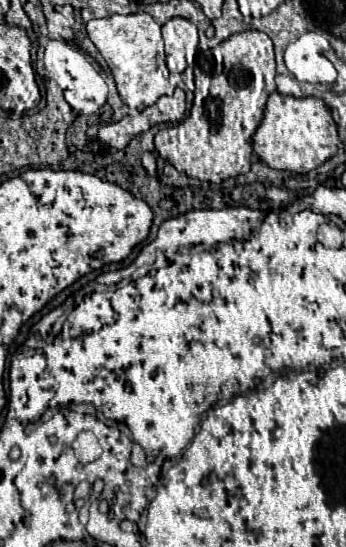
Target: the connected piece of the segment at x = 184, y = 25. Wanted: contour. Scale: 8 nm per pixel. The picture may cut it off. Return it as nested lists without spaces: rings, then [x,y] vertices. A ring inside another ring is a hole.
[[[173,17],[163,25],[163,41],[167,53],[167,67],[171,73],[187,69],[187,55],[197,49],[197,27],[183,17]]]

